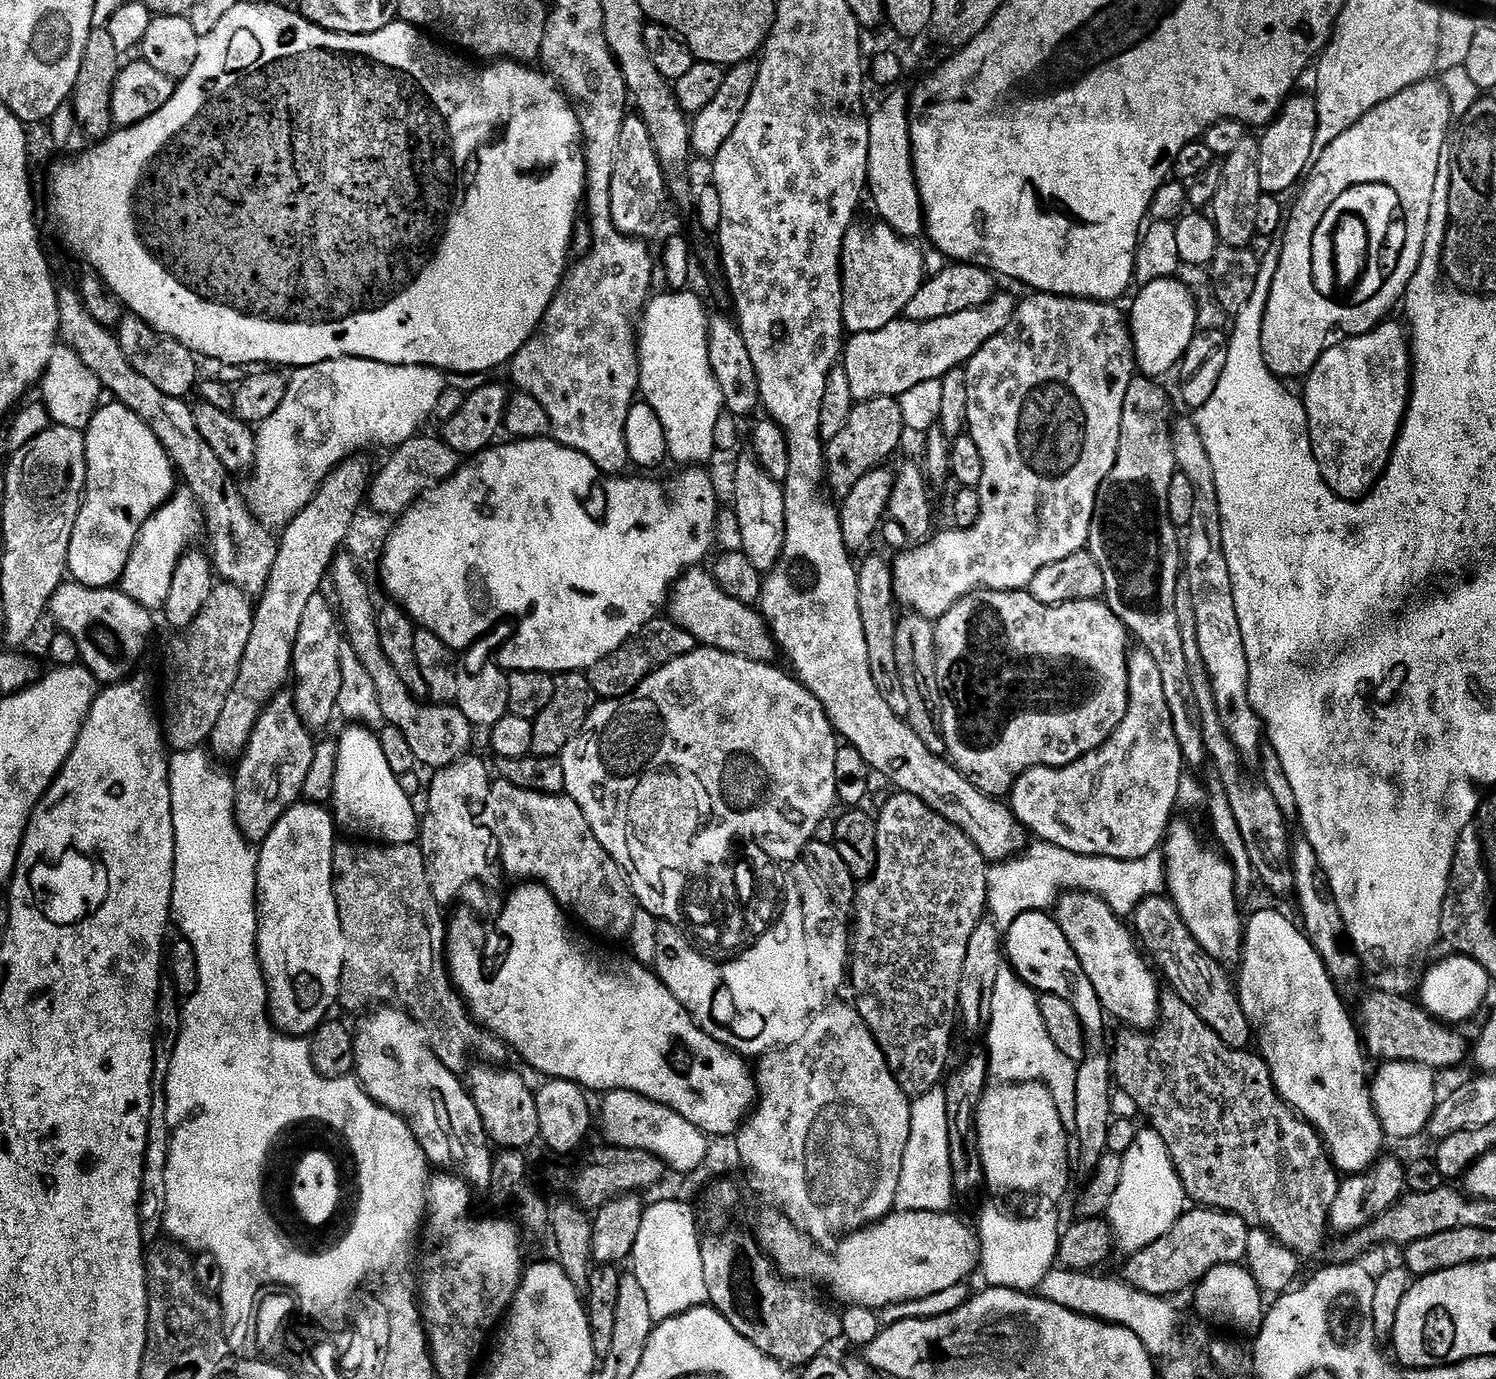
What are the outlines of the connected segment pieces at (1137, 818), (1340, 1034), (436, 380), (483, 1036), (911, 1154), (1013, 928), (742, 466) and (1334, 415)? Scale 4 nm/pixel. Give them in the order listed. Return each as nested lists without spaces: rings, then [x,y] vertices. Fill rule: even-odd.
[[[1136,646],[1128,653],[1128,709],[1122,718],[1122,722],[1112,731],[1110,739],[1100,748],[1086,753],[1075,760],[1072,764],[1067,764],[1064,768],[1032,768],[1029,772],[1023,772],[1016,784],[1013,785],[1010,793],[1010,807],[1012,812],[1020,819],[1021,824],[1029,833],[1036,835],[1037,841],[1053,844],[1062,850],[1070,850],[1074,854],[1086,854],[1087,856],[1105,856],[1106,858],[1118,858],[1119,860],[1143,860],[1144,857],[1153,855],[1161,847],[1165,839],[1167,828],[1170,824],[1168,818],[1176,806],[1176,795],[1179,790],[1179,778],[1186,772],[1184,755],[1178,746],[1178,740],[1174,734],[1172,725],[1172,715],[1166,702],[1166,694],[1162,690],[1162,674],[1158,671],[1158,662],[1145,650]]]
[[[1264,908],[1261,912],[1256,912],[1252,917],[1245,919],[1242,924],[1242,947],[1238,953],[1240,960],[1240,977],[1234,980],[1234,991],[1240,1003],[1240,1009],[1244,1012],[1245,1019],[1248,1020],[1248,1027],[1254,1037],[1254,1044],[1257,1044],[1258,1055],[1264,1061],[1265,1068],[1268,1069],[1268,1077],[1272,1080],[1273,1087],[1276,1088],[1277,1095],[1288,1105],[1289,1108],[1302,1120],[1309,1128],[1313,1129],[1315,1135],[1322,1141],[1322,1148],[1326,1153],[1332,1167],[1340,1174],[1359,1174],[1365,1172],[1372,1163],[1375,1163],[1381,1155],[1380,1147],[1386,1143],[1384,1128],[1380,1125],[1380,1119],[1376,1117],[1376,1107],[1372,1104],[1372,1090],[1369,1077],[1364,1077],[1364,1060],[1366,1053],[1362,1047],[1362,1041],[1357,1029],[1348,1021],[1348,1016],[1344,1013],[1344,1004],[1340,1001],[1340,996],[1336,993],[1337,985],[1324,968],[1322,958],[1314,950],[1314,946],[1298,927],[1295,919],[1287,920],[1280,912],[1275,912],[1272,908]]]
[[[353,356],[295,369],[288,382],[286,398],[282,398],[282,406],[255,429],[256,462],[248,488],[246,484],[246,499],[252,513],[266,527],[283,529],[310,503],[320,483],[332,470],[343,460],[355,457],[359,448],[381,444],[392,450],[417,435],[423,429],[420,427],[433,419],[446,382],[449,387],[467,394],[489,384],[490,376],[487,372],[456,372],[449,373],[446,378],[439,368],[426,368],[423,364],[394,366]]]
[[[337,843],[332,859],[332,889],[346,938],[346,962],[342,970],[339,1007],[344,1007],[348,1012],[363,1013],[373,1006],[388,1006],[394,1001],[395,1007],[403,1008],[424,1027],[438,1062],[454,1073],[469,1071],[468,1056],[477,1056],[477,1061],[493,1066],[507,1065],[510,1057],[508,1045],[472,1019],[463,996],[452,982],[446,955],[446,916],[440,913],[443,912],[442,905],[432,893],[419,843],[387,846],[348,843],[352,844]]]
[[[940,1084],[932,1087],[926,1094],[915,1097],[910,1106],[910,1132],[903,1150],[896,1208],[901,1212],[947,1212],[953,1207],[954,1193],[945,1087]]]
[[[1047,911],[1023,912],[1021,916],[1011,917],[1007,925],[1008,936],[1003,941],[1002,948],[1006,953],[1006,960],[1010,963],[1011,971],[1015,972],[1029,988],[1040,994],[1057,996],[1076,1011],[1080,1020],[1080,1027],[1089,1041],[1096,1040],[1104,1028],[1106,1013],[1094,994],[1094,988],[1086,978],[1078,958],[1072,947],[1062,934],[1055,919]]]
[[[751,454],[740,456],[732,500],[742,532],[742,551],[761,574],[771,572],[786,538],[786,502],[781,481],[770,478]]]
[[[1381,322],[1361,336],[1341,339],[1341,344],[1325,347],[1318,362],[1303,381],[1302,399],[1308,415],[1308,437],[1314,450],[1316,470],[1329,493],[1341,500],[1355,500],[1367,493],[1380,479],[1384,467],[1392,457],[1392,447],[1400,435],[1400,425],[1408,411],[1408,397],[1412,383],[1412,350],[1405,325]]]

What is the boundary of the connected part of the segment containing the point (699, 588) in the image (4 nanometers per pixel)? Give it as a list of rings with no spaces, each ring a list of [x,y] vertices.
[[[707,567],[689,568],[681,575],[671,590],[666,612],[675,624],[694,634],[697,645],[738,654],[763,664],[771,664],[777,659],[776,640],[763,616],[753,605],[730,598]]]

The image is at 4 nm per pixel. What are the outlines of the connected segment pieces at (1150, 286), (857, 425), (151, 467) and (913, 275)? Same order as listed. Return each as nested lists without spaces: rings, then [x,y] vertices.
[[[1168,277],[1166,279],[1156,279],[1154,282],[1143,285],[1138,291],[1140,291],[1133,304],[1131,310],[1128,310],[1128,321],[1129,321],[1129,332],[1132,336],[1132,346],[1133,346],[1133,361],[1137,371],[1149,378],[1161,378],[1166,372],[1170,371],[1183,359],[1186,350],[1190,346],[1190,342],[1193,340],[1194,336],[1198,331],[1198,325],[1196,325],[1196,306],[1194,300],[1189,292],[1189,290],[1179,281],[1180,279],[1175,277]]]
[[[883,396],[855,403],[845,429],[825,445],[827,487],[832,488],[837,497],[847,496],[860,478],[887,461],[885,459],[899,446],[903,434],[906,434],[906,427],[895,397]]]
[[[119,402],[105,403],[103,406],[97,407],[96,413],[92,415],[92,421],[88,423],[84,432],[84,441],[86,442],[86,486],[84,487],[84,503],[80,505],[80,513],[74,522],[74,534],[70,538],[70,554],[68,555],[68,571],[71,579],[78,584],[84,584],[87,588],[111,588],[124,575],[126,570],[126,562],[129,554],[134,550],[138,534],[142,530],[142,526],[158,511],[158,509],[172,499],[172,493],[178,487],[178,473],[176,466],[168,456],[168,451],[162,446],[162,442],[154,434],[154,430],[150,430],[150,426],[142,418],[138,418],[138,414],[134,414],[134,410],[130,410],[124,404]]]
[[[883,222],[876,224],[853,223],[849,228],[840,254],[840,281],[842,282],[842,318],[849,333],[873,332],[882,330],[890,322],[903,317],[906,306],[914,294],[925,282],[924,254],[913,241],[899,236],[890,225]]]

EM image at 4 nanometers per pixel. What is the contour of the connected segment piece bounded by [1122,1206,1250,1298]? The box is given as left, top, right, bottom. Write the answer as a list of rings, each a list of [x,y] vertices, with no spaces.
[[[1193,1207],[1193,1212],[1185,1211],[1175,1226],[1162,1238],[1150,1242],[1142,1250],[1131,1253],[1124,1264],[1122,1279],[1134,1290],[1151,1296],[1173,1298],[1179,1292],[1195,1289],[1208,1271],[1214,1266],[1239,1264],[1246,1254],[1246,1238],[1249,1227],[1242,1218],[1229,1212],[1219,1212],[1217,1208]]]

